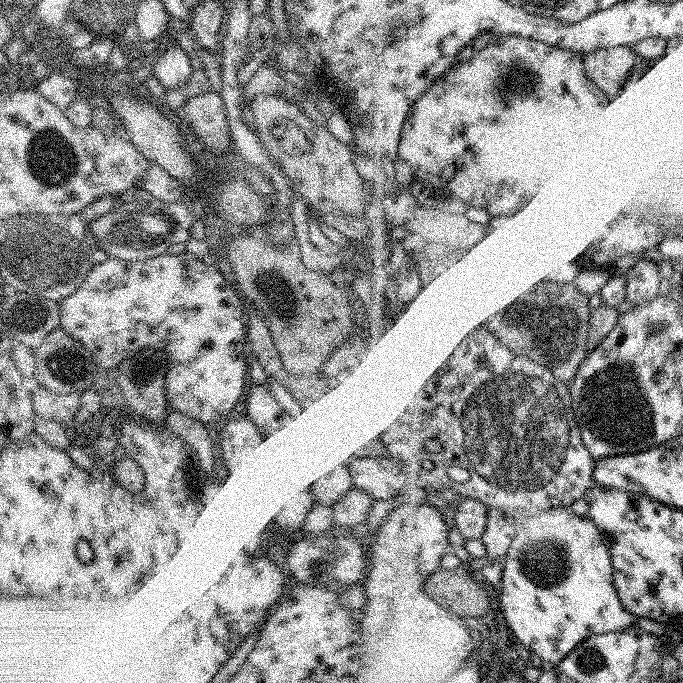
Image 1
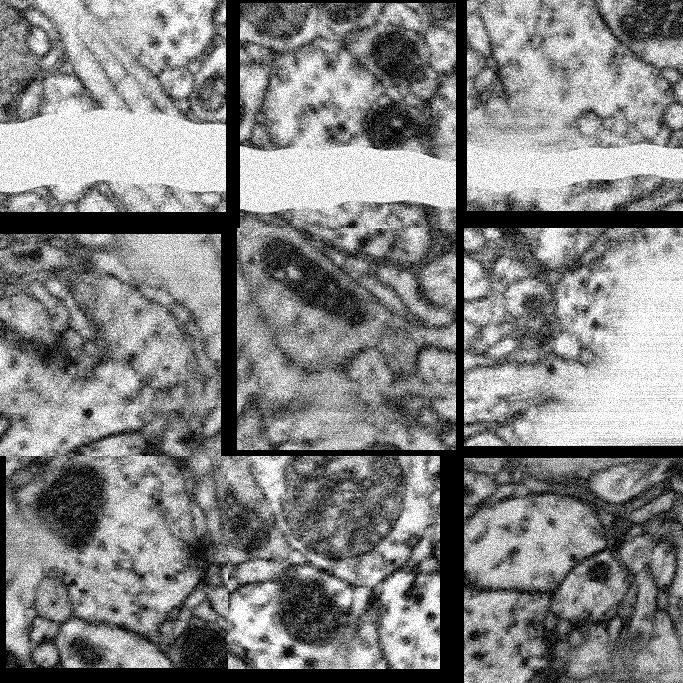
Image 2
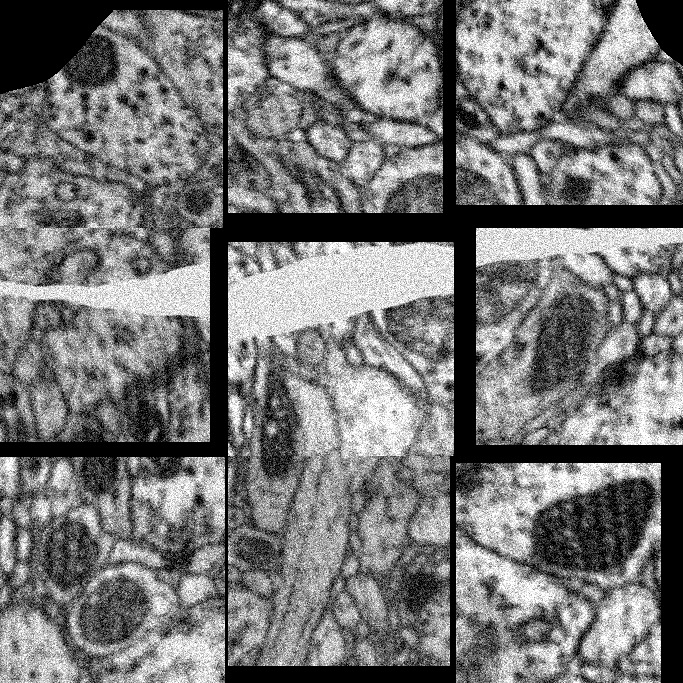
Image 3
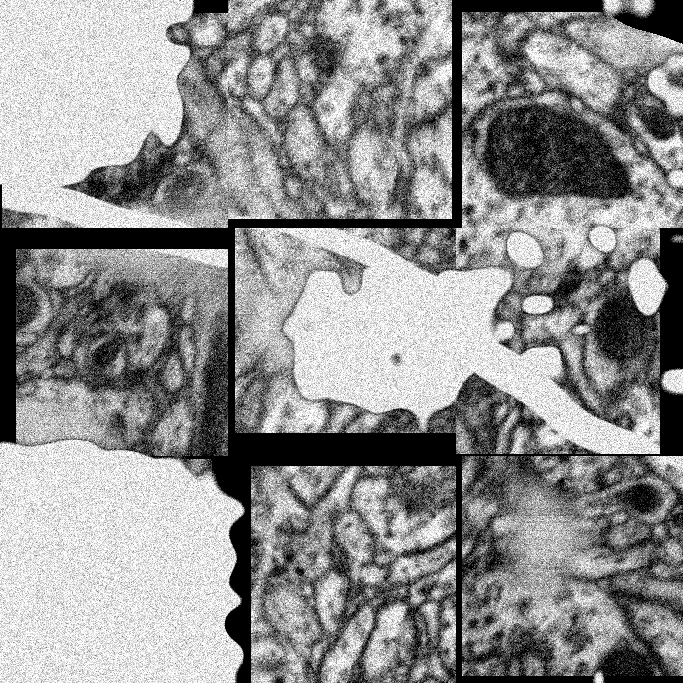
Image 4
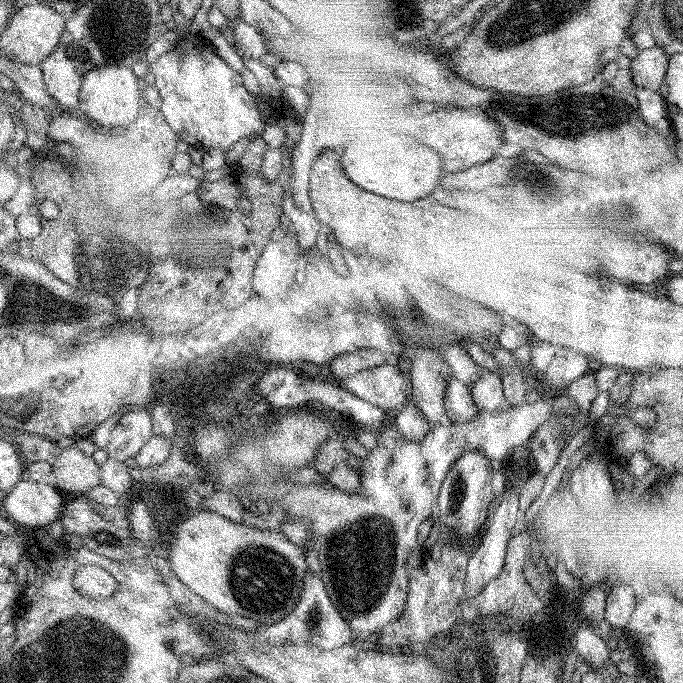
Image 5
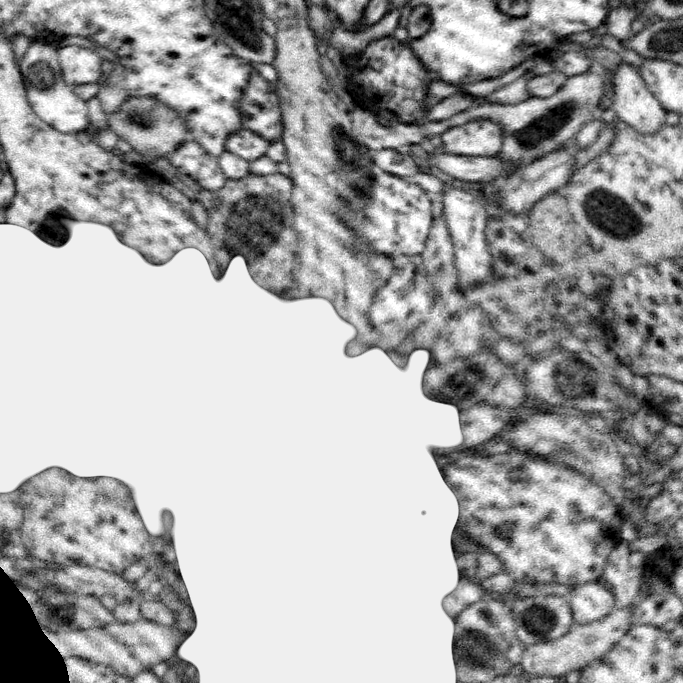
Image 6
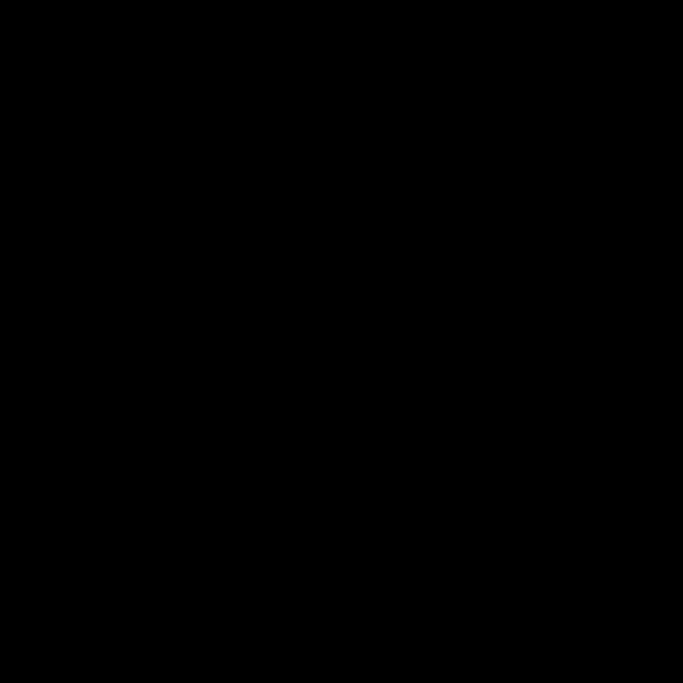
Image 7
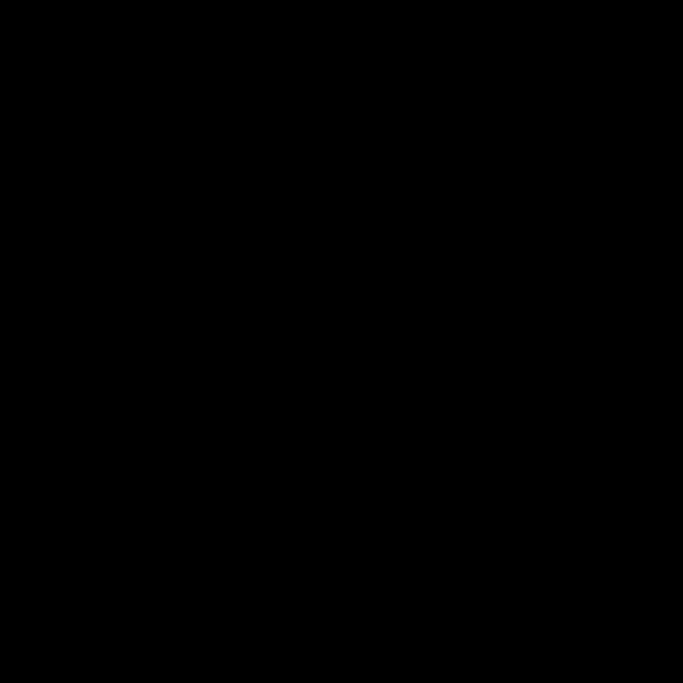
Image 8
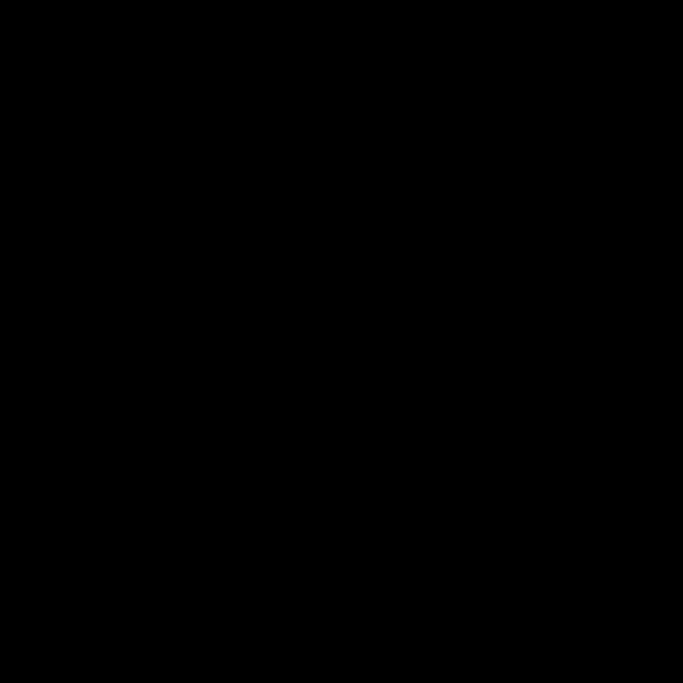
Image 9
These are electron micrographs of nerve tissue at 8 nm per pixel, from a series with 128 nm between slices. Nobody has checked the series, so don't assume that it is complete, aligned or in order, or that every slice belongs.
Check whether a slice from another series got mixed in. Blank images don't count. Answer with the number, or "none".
5

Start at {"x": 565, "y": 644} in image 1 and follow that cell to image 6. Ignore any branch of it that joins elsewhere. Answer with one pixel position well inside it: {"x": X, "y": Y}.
{"x": 477, "y": 137}

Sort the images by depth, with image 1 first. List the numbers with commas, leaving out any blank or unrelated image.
1, 2, 3, 4, 6

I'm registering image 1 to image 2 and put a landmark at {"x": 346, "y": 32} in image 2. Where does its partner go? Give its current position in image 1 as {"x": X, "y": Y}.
{"x": 55, "y": 320}

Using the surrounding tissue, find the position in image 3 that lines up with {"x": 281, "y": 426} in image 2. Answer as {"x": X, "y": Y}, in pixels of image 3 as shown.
{"x": 410, "y": 418}

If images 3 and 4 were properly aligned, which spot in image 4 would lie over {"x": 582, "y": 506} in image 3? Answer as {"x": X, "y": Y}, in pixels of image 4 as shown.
{"x": 545, "y": 185}

